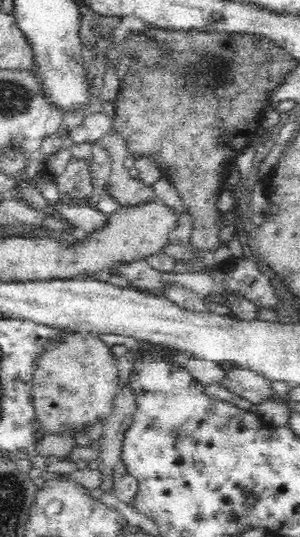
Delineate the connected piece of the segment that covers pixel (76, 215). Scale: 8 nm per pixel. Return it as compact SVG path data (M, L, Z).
M59 201L54 203L54 213L66 217L70 224L74 225L76 229L83 234L96 232L102 230L104 226L110 224L110 215L100 212L97 208L82 206L68 206L61 204Z

